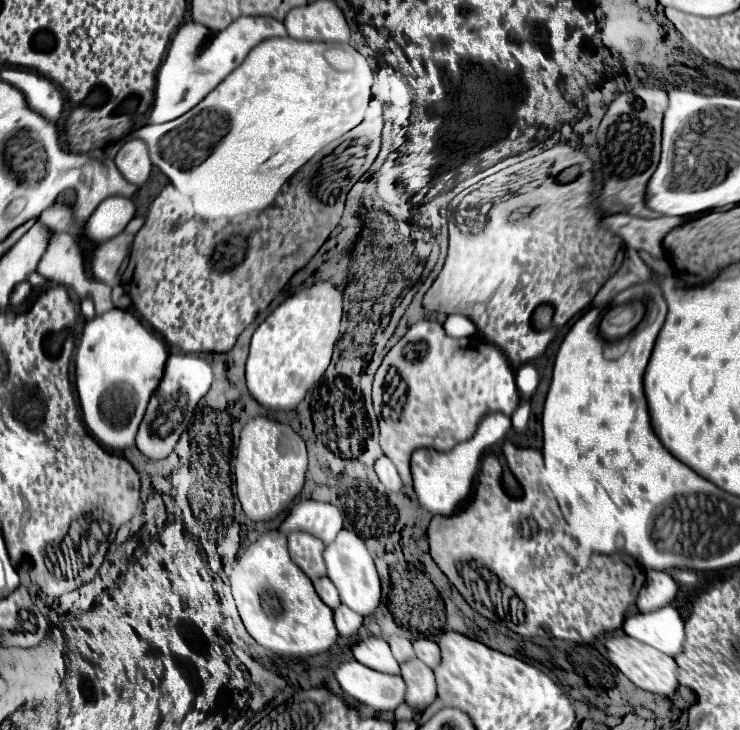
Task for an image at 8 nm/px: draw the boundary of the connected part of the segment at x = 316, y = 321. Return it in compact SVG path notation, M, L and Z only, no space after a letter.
M317 282L289 296L265 318L251 338L247 360L247 388L251 396L269 410L297 408L325 374L341 334L341 320L343 294L331 282Z

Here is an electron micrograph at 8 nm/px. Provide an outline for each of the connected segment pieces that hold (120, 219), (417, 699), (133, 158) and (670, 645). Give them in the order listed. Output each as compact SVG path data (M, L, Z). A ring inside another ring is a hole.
M109 196L103 200L87 222L87 238L93 242L105 242L125 230L135 216L135 204L125 196Z
M419 658L403 662L401 664L401 676L407 684L405 702L409 706L427 708L437 698L433 670L427 668L427 664L423 664Z
M129 140L115 156L115 166L123 178L135 186L143 186L151 174L151 160L147 146L141 140Z
M657 610L655 614L631 614L625 620L623 630L669 656L677 656L685 640L683 624L677 610Z

